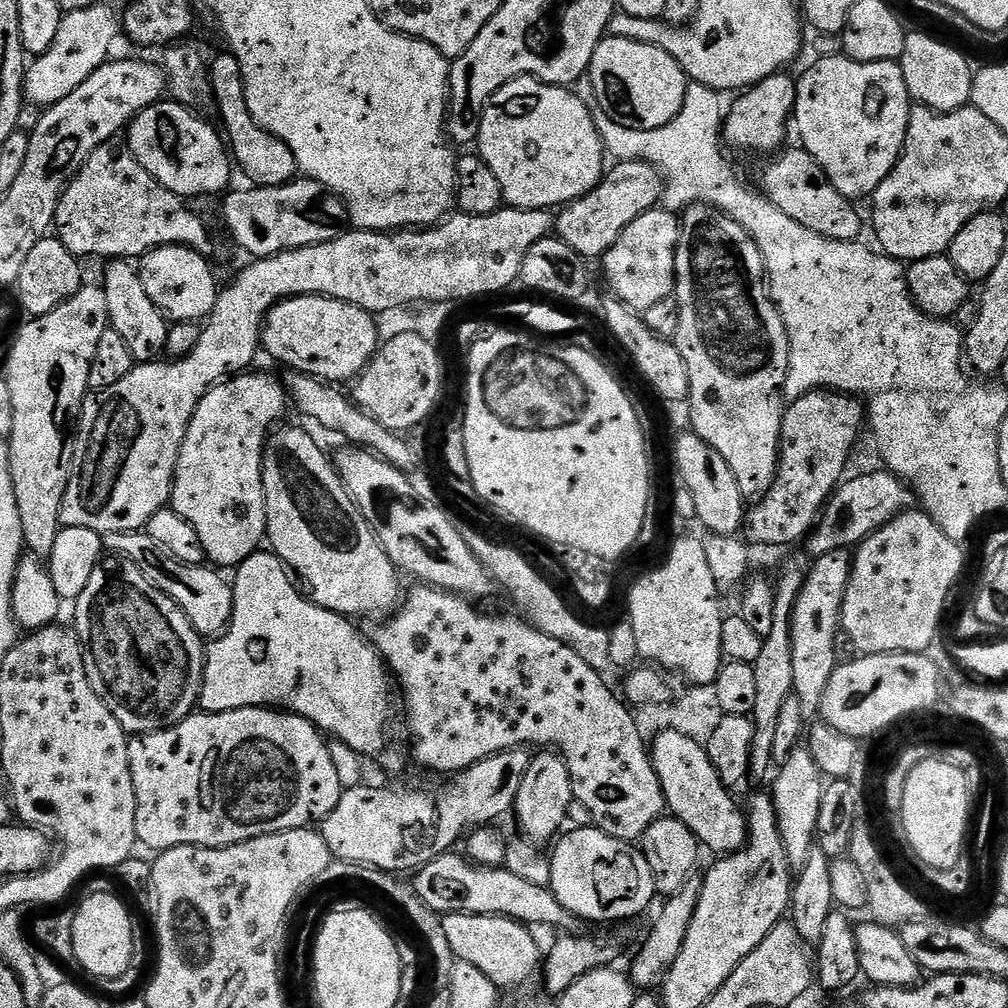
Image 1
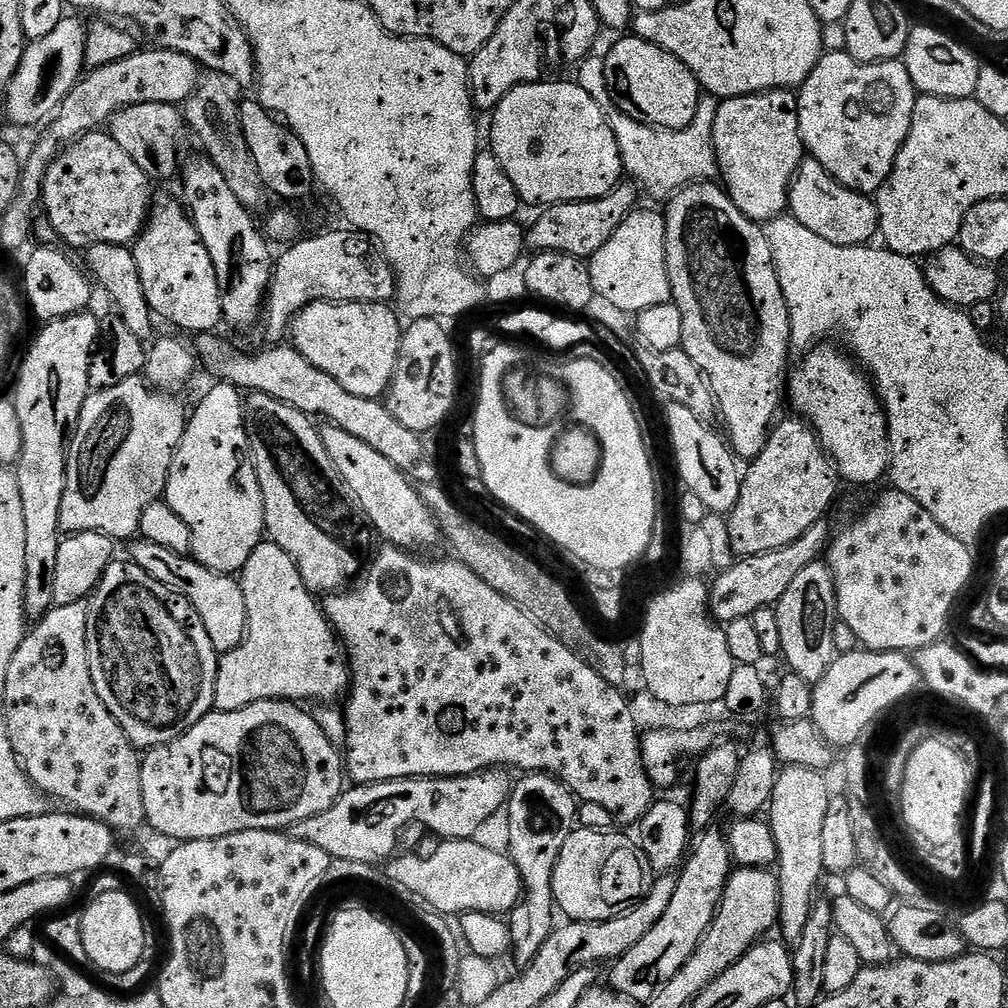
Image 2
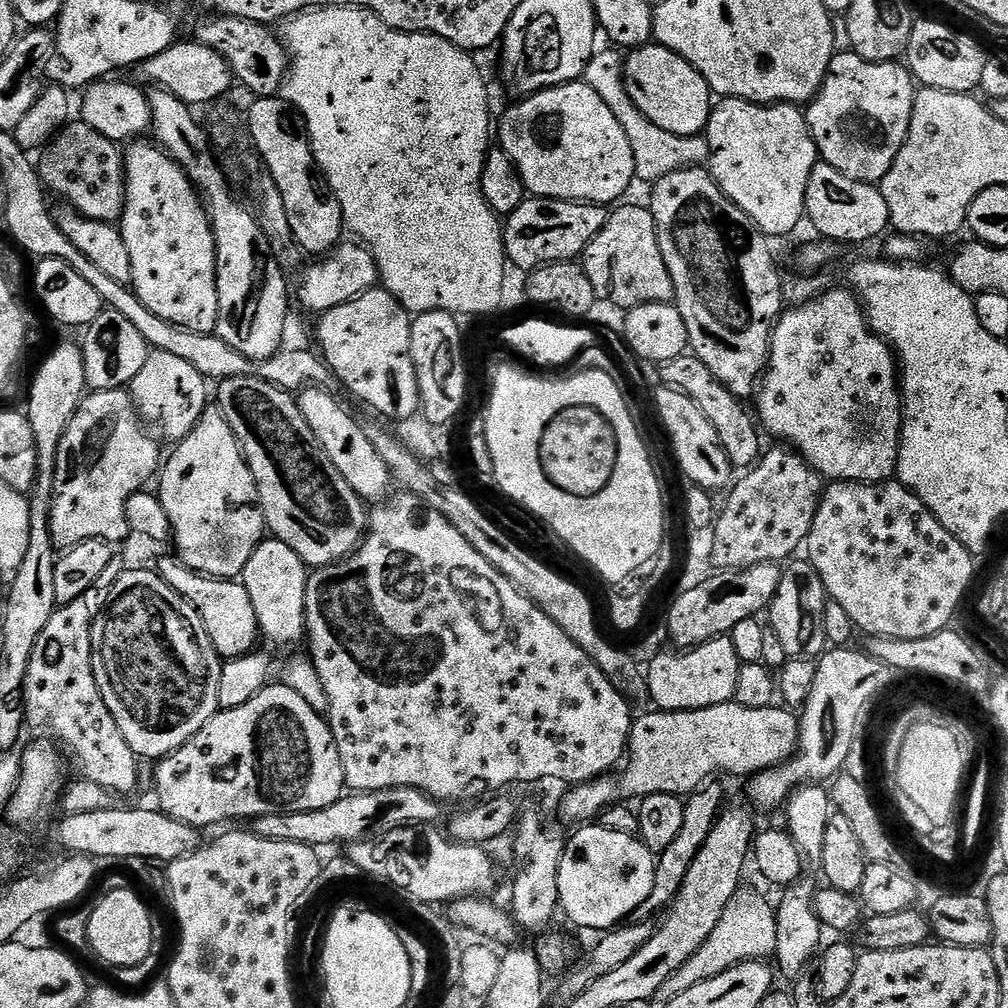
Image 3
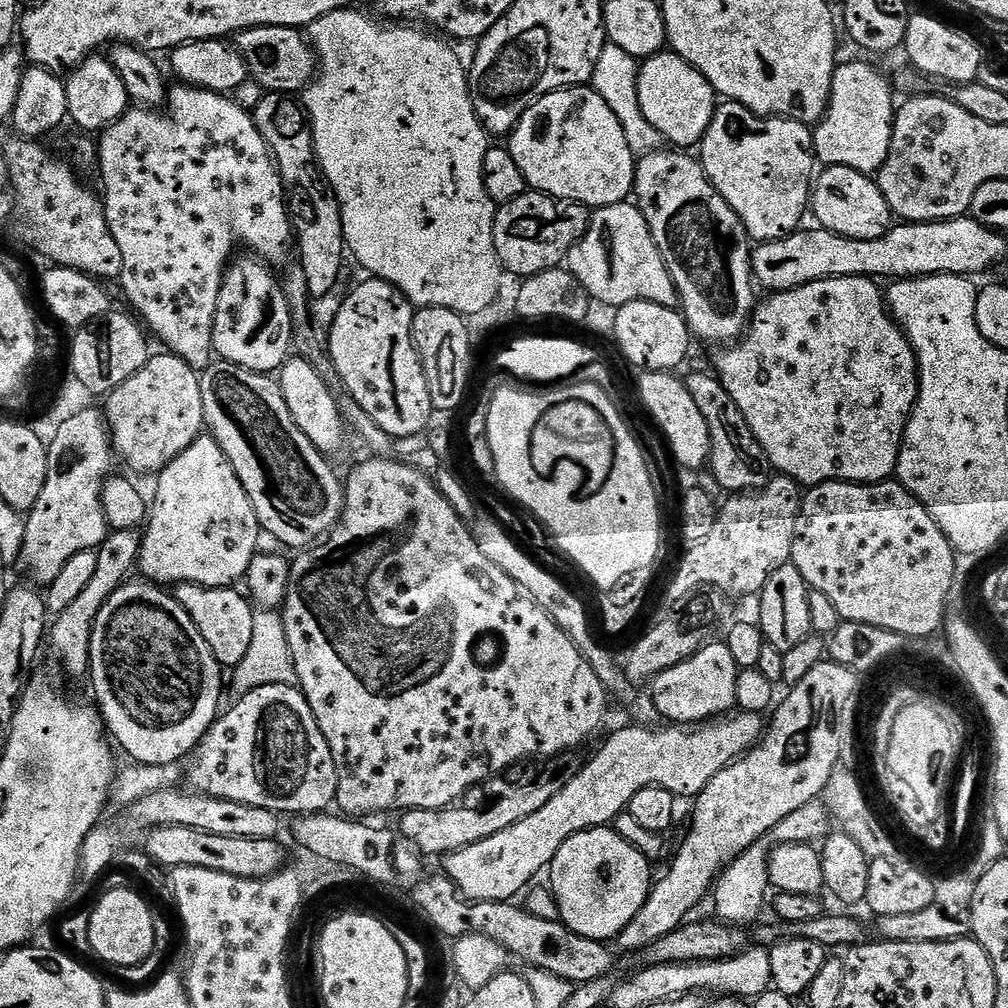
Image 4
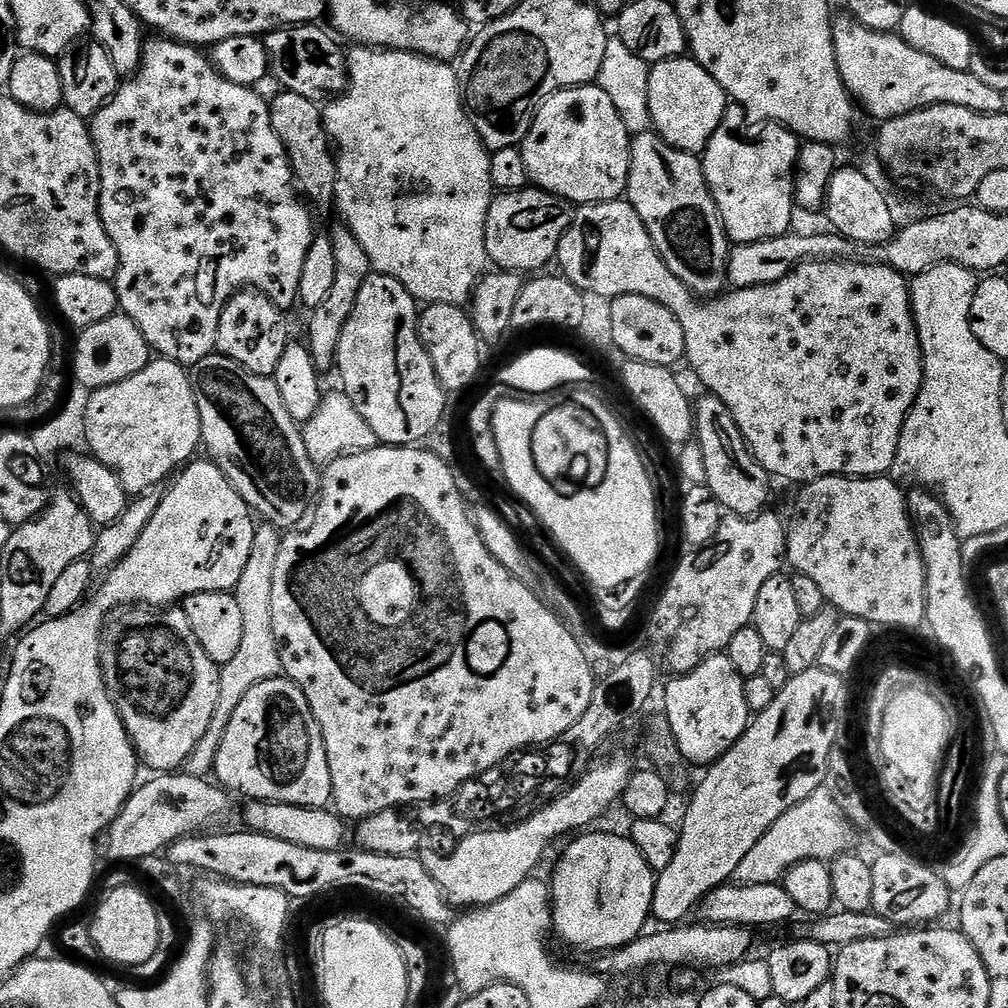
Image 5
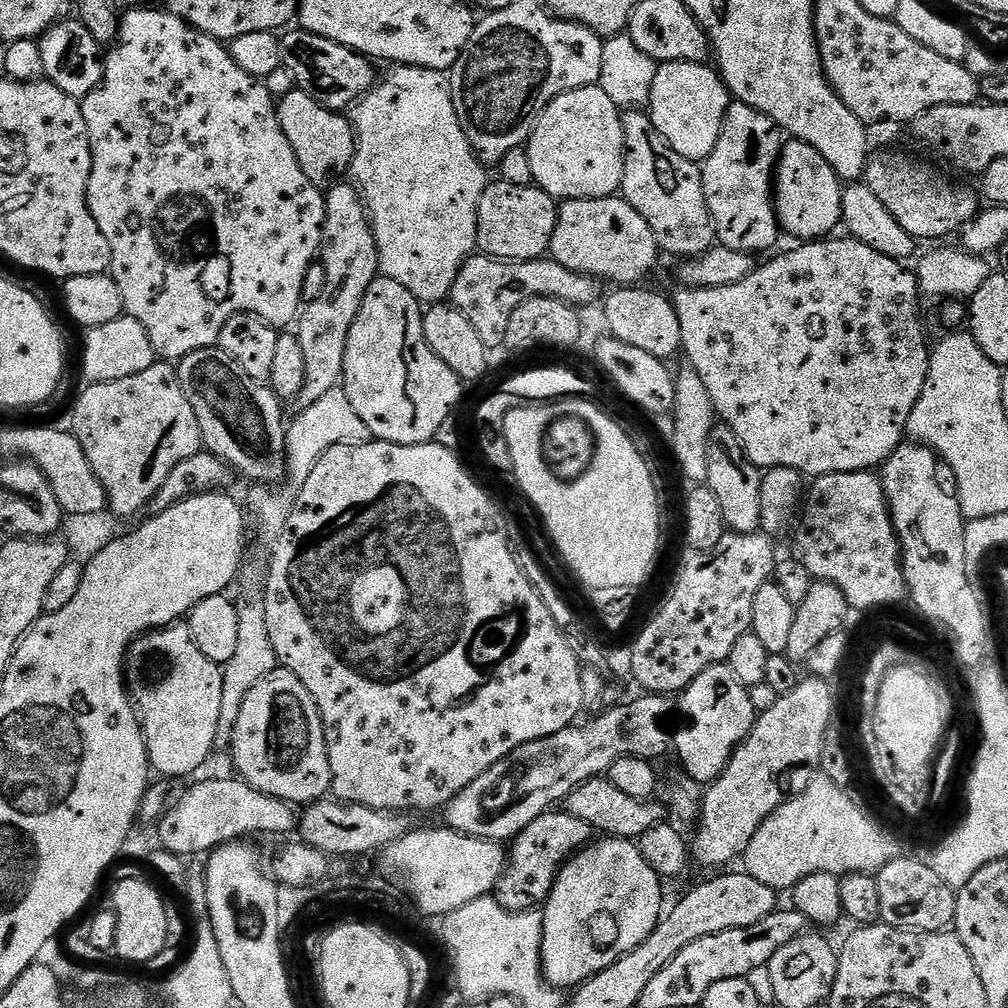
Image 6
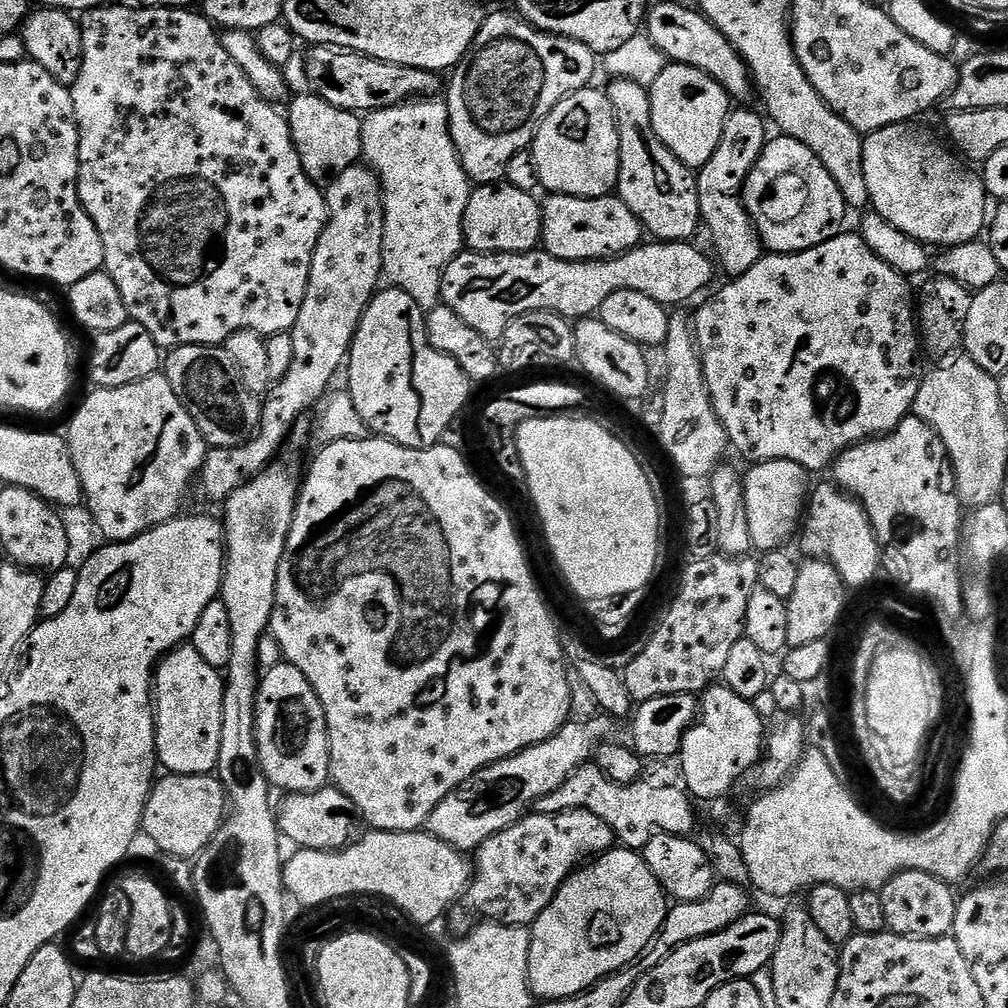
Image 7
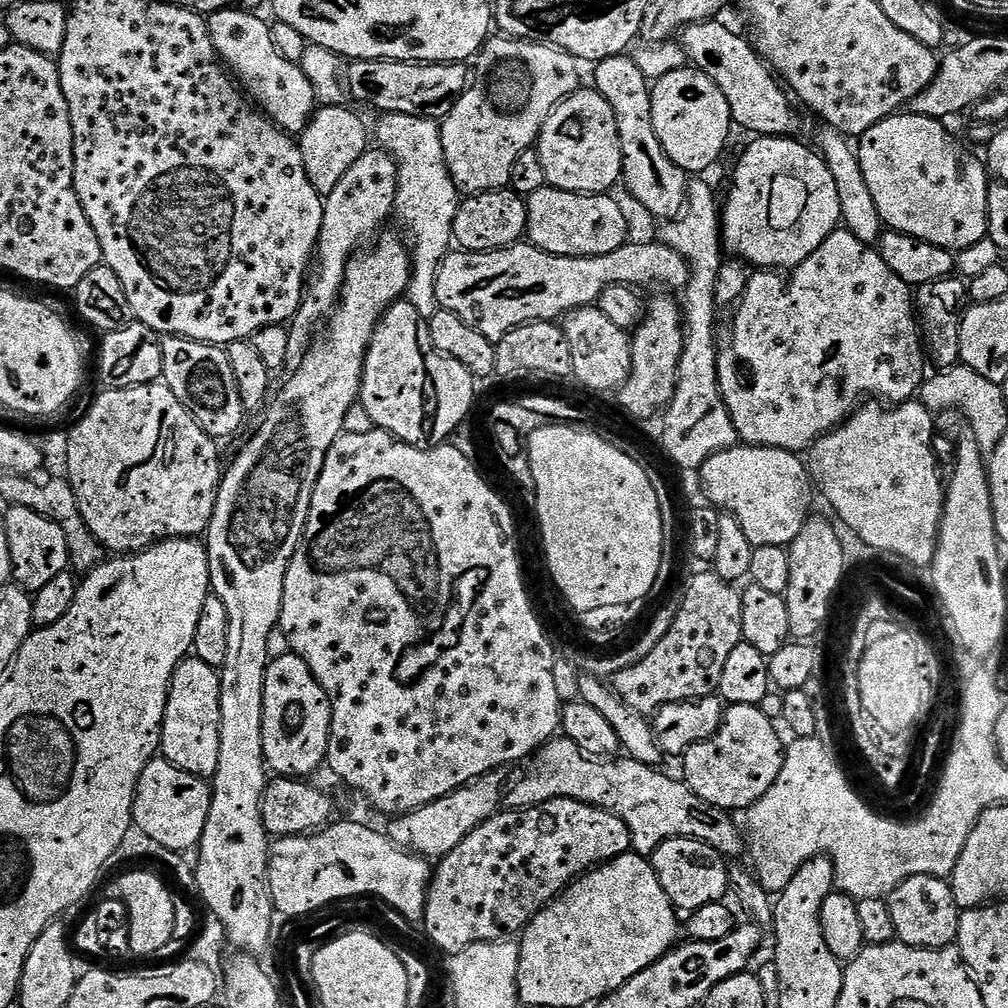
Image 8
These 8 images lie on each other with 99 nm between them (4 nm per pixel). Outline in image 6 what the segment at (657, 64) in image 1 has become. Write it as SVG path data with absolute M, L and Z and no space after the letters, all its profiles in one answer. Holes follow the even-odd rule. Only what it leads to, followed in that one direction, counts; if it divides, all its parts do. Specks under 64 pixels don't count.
M685 60L661 63L654 74L654 86L647 102L658 134L682 158L703 162L714 150L724 125L730 93L715 67Z

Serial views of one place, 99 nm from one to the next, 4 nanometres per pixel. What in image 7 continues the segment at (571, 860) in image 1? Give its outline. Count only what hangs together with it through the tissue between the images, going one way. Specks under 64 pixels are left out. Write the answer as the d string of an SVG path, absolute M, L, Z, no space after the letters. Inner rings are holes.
M613 846L608 851L600 853L591 862L585 863L583 866L577 868L565 880L564 885L558 890L558 894L554 894L550 906L546 906L546 910L542 910L540 917L530 926L532 941L530 942L530 958L528 959L528 981L532 987L533 997L540 999L541 996L541 1001L544 1002L564 1000L567 996L576 996L579 992L584 992L587 988L593 988L599 980L606 978L610 974L621 972L622 969L635 965L643 957L644 953L648 951L652 941L656 939L656 935L660 933L660 927L666 918L669 907L669 897L664 895L663 886L658 882L658 878L654 878L650 866L646 866L644 857L639 851L623 846Z

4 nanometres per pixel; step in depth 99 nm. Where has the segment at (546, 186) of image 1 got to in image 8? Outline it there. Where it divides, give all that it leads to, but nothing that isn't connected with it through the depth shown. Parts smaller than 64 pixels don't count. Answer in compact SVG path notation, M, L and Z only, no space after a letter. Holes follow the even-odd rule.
M577 90L564 99L542 126L538 141L542 170L546 170L547 187L563 192L581 192L587 196L608 194L613 191L615 184L621 183L624 174L624 155L618 138L618 122L614 118L614 110L610 110L610 102L606 102L600 92L584 91Z

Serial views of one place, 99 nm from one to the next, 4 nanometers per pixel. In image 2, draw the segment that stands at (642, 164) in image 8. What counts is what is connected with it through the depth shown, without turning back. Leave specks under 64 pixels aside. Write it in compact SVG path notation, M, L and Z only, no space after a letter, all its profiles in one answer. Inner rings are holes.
M701 182L690 184L687 188L681 188L675 196L667 201L666 207L668 209L663 209L662 212L664 225L666 226L666 270L672 287L671 303L676 304L678 310L682 310L682 347L684 352L690 354L690 358L694 358L696 365L704 371L708 386L711 388L716 401L719 419L724 419L724 424L728 427L728 432L726 431L727 443L741 461L751 462L764 449L769 431L774 424L772 415L775 414L780 400L782 404L782 393L786 388L786 373L790 368L788 352L790 353L792 343L790 314L786 306L786 298L782 294L782 286L778 282L778 274L774 266L768 234L761 225L754 223L750 218L746 218L746 214L742 214L742 210L738 210L738 206L734 206L734 202L727 192L716 182Z

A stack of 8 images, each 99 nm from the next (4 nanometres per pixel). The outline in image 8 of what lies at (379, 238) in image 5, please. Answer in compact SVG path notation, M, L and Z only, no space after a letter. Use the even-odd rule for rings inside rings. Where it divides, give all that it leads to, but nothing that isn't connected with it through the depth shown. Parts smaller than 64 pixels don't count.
M389 112L379 117L380 125L374 128L374 136L378 139L379 147L385 152L392 153L396 157L400 169L398 170L398 194L394 209L395 219L400 219L400 224L408 228L406 243L412 257L412 277L408 283L406 299L418 314L422 314L424 320L434 318L434 314L441 308L438 302L438 270L442 262L448 257L453 247L452 227L454 218L460 209L462 193L450 178L450 170L446 166L446 158L442 154L442 134L437 121L428 120L424 116L411 116L410 114L394 114Z

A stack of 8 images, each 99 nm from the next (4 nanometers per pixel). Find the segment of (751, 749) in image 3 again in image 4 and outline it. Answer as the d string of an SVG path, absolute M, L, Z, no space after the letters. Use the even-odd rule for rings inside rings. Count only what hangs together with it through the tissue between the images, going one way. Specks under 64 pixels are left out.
M741 712L725 715L711 722L694 724L691 726L660 726L653 730L651 727L627 726L620 728L586 763L576 775L571 776L538 810L538 814L530 814L530 818L522 818L514 826L501 830L491 838L482 838L482 842L474 842L474 846L466 846L457 852L449 852L443 857L443 875L449 876L460 887L460 895L467 896L469 900L507 900L517 899L516 895L539 874L551 865L554 854L570 838L579 832L591 828L602 828L611 825L617 816L627 809L630 798L638 794L638 790L646 790L646 786L658 786L662 790L670 790L678 798L695 798L700 791L726 766L739 760L744 753L759 742L766 731L766 720L758 712Z

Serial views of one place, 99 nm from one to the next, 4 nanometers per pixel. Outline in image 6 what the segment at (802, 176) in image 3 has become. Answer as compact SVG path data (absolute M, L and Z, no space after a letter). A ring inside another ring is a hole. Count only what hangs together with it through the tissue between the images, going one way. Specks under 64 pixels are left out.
M739 102L729 103L718 142L702 164L704 197L719 247L749 254L773 251L771 248L775 246L776 239L782 236L780 221L776 219L774 207L774 173L776 161L779 160L785 143L781 128L766 114Z

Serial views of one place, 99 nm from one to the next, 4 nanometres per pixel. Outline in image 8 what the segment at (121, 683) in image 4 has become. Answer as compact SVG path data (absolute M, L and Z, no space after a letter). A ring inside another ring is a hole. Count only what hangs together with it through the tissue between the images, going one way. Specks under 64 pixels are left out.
M189 658L174 670L174 678L168 691L160 735L163 759L195 776L211 778L218 770L219 741L220 673L206 662Z

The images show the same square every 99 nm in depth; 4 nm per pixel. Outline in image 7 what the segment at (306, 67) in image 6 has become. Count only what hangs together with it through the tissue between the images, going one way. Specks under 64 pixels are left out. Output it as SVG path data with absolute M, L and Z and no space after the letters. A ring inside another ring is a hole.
M340 50L329 60L316 60L310 64L310 80L314 85L315 95L321 96L330 106L338 106L347 112L367 114L377 112L380 108L392 108L396 104L406 104L417 98L432 98L437 95L440 88L441 77L434 72L426 70L410 70L410 66L394 66L382 62L378 58L370 58L361 52Z

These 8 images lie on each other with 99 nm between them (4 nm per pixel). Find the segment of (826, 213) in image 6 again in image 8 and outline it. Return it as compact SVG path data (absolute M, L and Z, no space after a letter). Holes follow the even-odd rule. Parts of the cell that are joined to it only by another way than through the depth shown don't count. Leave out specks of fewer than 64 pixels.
M761 136L753 141L736 164L728 201L725 199L722 204L724 246L733 257L753 269L791 270L806 262L806 258L810 258L810 254L814 254L818 246L826 242L828 235L841 227L838 186L834 186L834 174L830 174L819 151L799 144L796 138Z

